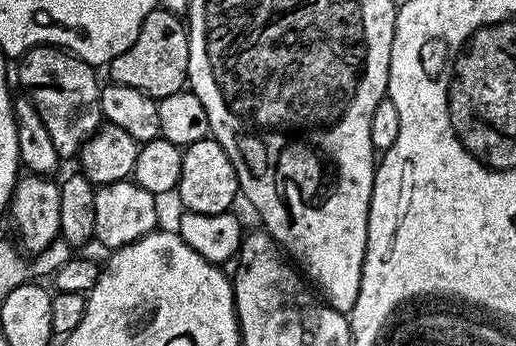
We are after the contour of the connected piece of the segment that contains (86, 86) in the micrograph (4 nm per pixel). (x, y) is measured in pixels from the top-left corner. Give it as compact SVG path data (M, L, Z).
M32 46L21 55L16 66L18 80L29 89L27 96L35 104L43 124L47 124L47 132L51 132L58 159L76 159L81 147L97 133L103 122L102 83L97 82L98 71L60 46Z

